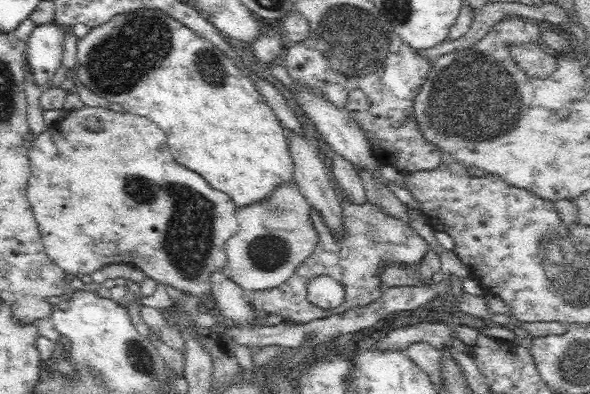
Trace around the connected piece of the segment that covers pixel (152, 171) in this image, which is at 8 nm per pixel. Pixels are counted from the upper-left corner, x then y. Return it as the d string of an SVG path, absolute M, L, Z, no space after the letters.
M84 105L80 109L68 111L67 116L59 122L49 125L45 132L37 134L31 148L28 150L30 160L29 184L27 185L27 198L31 205L35 220L38 222L46 255L57 263L66 274L81 277L85 274L93 274L96 270L108 264L132 264L140 268L148 278L153 278L157 283L173 286L185 293L193 294L201 298L200 306L203 310L212 310L212 276L217 271L223 271L227 262L226 242L238 232L238 220L236 206L231 197L223 191L215 190L207 181L194 170L175 162L172 151L167 146L165 131L158 124L151 122L144 116L131 114L130 112L117 112L101 106Z

